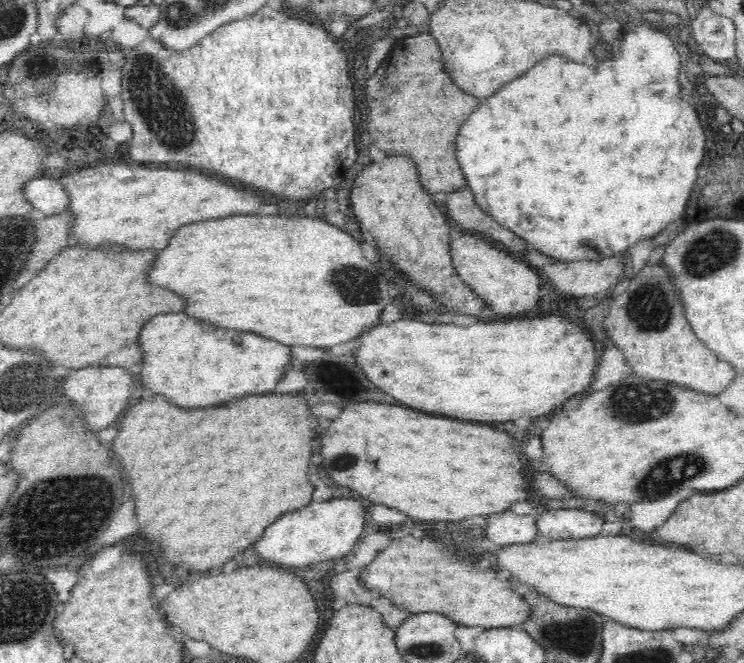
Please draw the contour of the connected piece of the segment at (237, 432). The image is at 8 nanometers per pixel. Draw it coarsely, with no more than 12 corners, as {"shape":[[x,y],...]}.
{"shape":[[302,396],[123,414],[140,530],[219,571],[312,502]]}

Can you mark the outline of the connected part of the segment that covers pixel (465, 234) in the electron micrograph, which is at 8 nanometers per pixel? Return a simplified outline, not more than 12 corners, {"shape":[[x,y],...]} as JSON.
{"shape":[[470,231],[449,247],[494,319],[536,308],[539,272]]}

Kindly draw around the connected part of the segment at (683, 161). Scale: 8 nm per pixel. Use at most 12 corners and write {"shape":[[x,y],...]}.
{"shape":[[670,37],[539,60],[462,124],[530,248],[624,253],[706,152]]}

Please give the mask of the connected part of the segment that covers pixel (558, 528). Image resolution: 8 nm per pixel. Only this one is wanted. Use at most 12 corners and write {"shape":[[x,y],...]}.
{"shape":[[576,508],[536,516],[540,538],[595,537],[605,523]]}

